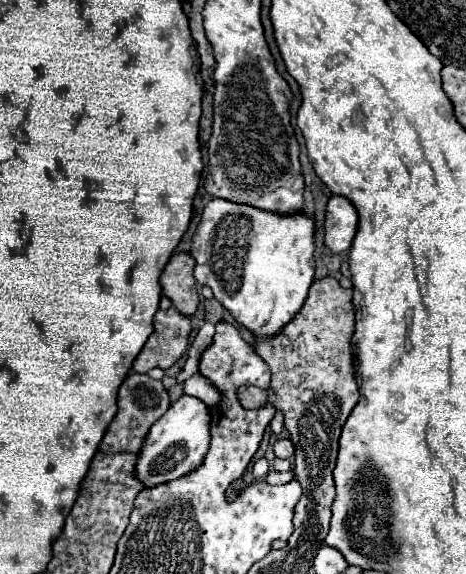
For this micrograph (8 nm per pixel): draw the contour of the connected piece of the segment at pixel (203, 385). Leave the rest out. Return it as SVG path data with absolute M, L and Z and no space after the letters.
M195 373L193 377L189 377L189 379L185 381L183 393L201 399L201 401L203 401L205 405L209 405L209 407L213 407L213 405L219 403L219 393L217 393L217 389L215 389L213 385L209 385L209 383L205 381L205 377L199 375L199 373Z

